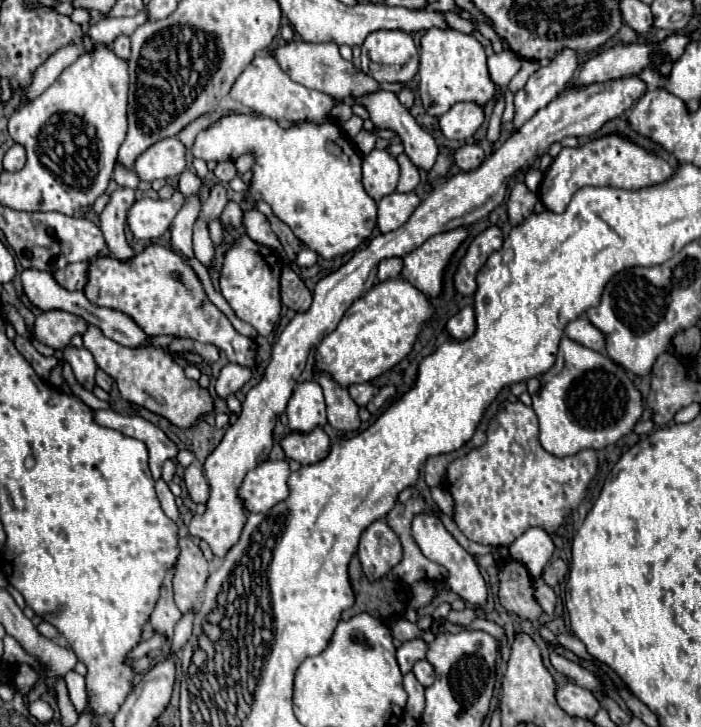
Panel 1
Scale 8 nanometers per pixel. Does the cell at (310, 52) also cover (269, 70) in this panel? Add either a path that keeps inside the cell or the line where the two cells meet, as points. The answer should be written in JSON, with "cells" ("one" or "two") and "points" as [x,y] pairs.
{"cells":"two","points":[[267,51],[277,61],[279,67],[289,76],[289,79],[309,89],[316,89],[321,91],[321,93],[326,93],[336,100]]}

